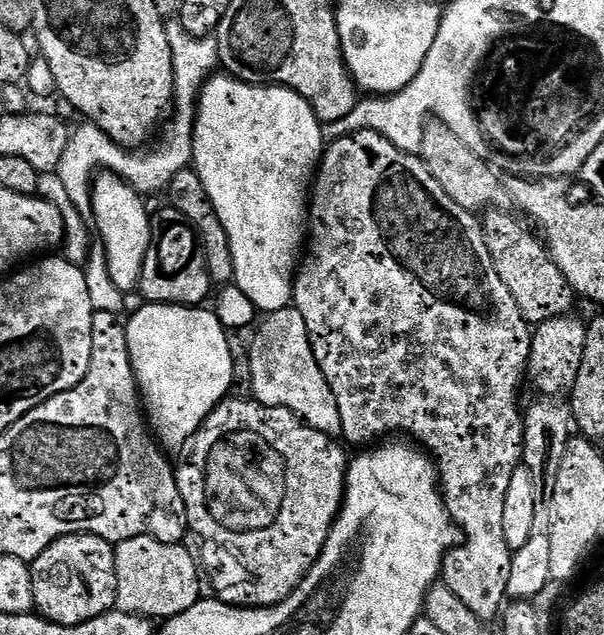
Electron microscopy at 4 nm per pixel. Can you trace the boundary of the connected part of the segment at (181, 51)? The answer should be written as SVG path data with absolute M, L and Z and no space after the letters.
M169 20L166 23L169 48L172 49L173 77L174 77L174 110L169 122L165 124L162 135L162 147L155 151L150 149L127 149L116 141L112 141L89 121L83 122L79 131L75 130L68 141L68 149L64 149L64 157L60 157L60 165L56 178L62 182L70 203L86 217L93 216L92 180L96 173L119 175L129 183L135 191L143 196L150 197L153 191L165 192L169 188L172 177L176 173L187 170L194 157L194 119L197 111L198 97L207 79L219 68L218 41L215 36L206 36L202 39L194 38L179 20Z

